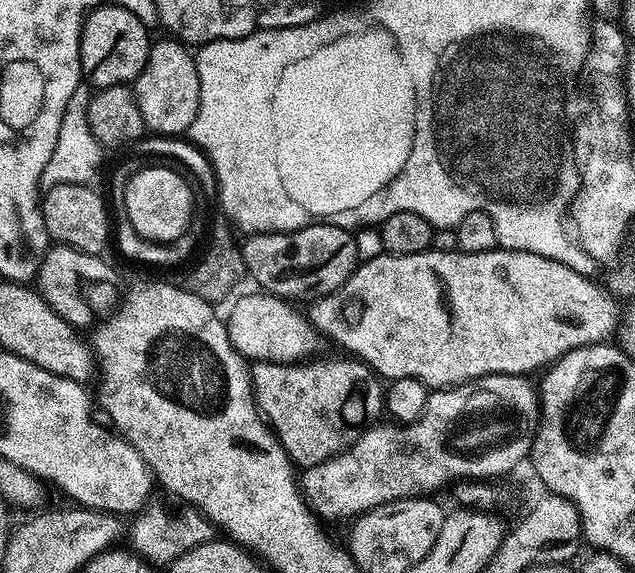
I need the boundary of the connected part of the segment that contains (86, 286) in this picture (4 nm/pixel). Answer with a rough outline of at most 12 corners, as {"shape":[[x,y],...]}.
{"shape":[[48,248],[38,292],[72,327],[111,305],[115,273],[102,256]]}

